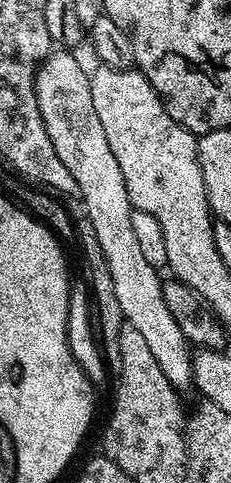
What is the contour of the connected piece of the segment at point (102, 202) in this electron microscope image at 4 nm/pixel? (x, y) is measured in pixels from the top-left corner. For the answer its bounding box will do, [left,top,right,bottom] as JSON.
[34,49,194,392]

